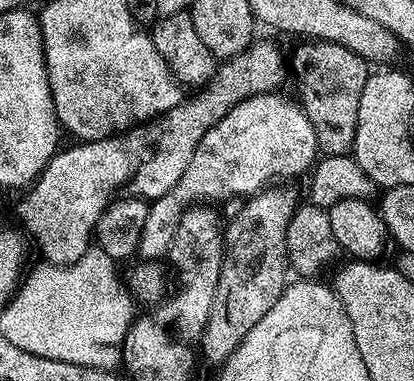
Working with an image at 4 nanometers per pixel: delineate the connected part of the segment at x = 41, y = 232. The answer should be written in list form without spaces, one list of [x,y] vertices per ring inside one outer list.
[[[261,40],[232,60],[222,61],[206,84],[164,116],[156,116],[108,140],[75,142],[72,148],[56,152],[19,204],[19,216],[39,243],[46,263],[64,265],[80,260],[92,247],[95,224],[112,200],[138,196],[150,202],[169,194],[181,182],[197,142],[237,102],[278,89],[275,87],[283,80],[283,52],[277,45]]]

